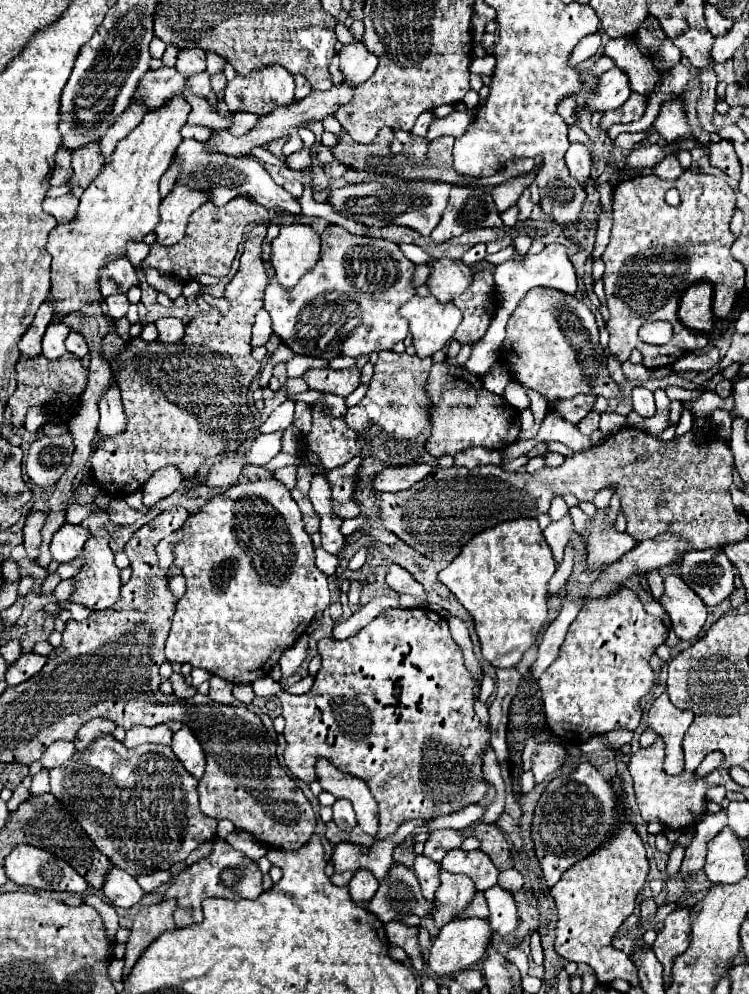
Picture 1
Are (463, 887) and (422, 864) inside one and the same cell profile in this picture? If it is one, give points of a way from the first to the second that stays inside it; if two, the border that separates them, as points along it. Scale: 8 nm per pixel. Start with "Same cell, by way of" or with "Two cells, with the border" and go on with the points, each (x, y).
Two cells, with the border (435, 902), (437, 888), (441, 885), (440, 871), (442, 869)

